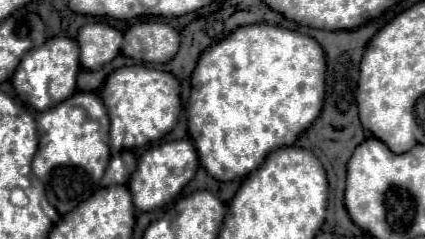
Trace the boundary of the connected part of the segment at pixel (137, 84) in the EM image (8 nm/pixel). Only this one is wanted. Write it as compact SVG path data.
M143 65L115 69L101 89L101 99L111 119L109 141L111 147L117 151L137 149L161 139L175 127L181 109L179 81L175 79L175 75L159 69L149 69Z

